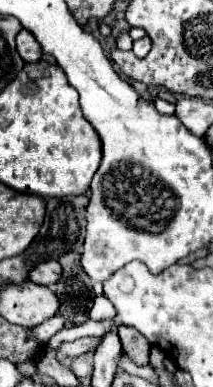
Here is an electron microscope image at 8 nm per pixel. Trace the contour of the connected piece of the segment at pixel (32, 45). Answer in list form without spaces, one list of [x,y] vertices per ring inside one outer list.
[[[22,29],[22,31],[18,33],[16,43],[18,43],[18,53],[20,53],[20,57],[22,57],[26,63],[28,63],[28,61],[38,61],[38,59],[42,57],[42,47],[38,45],[38,41],[34,39],[34,35],[32,35],[30,31]]]

